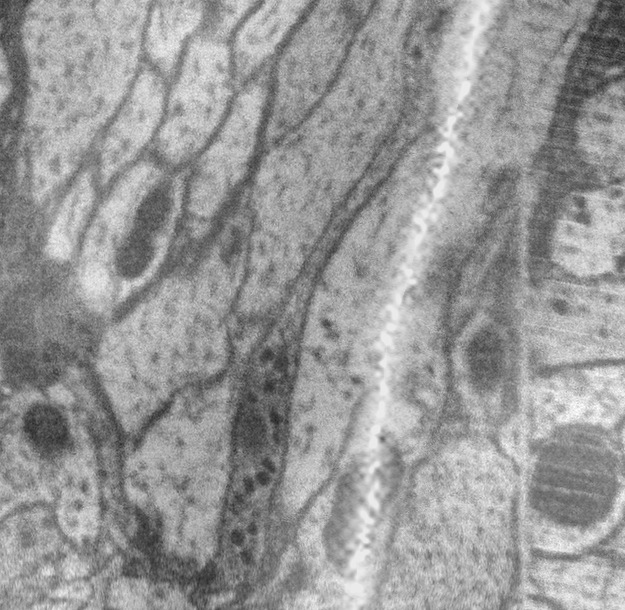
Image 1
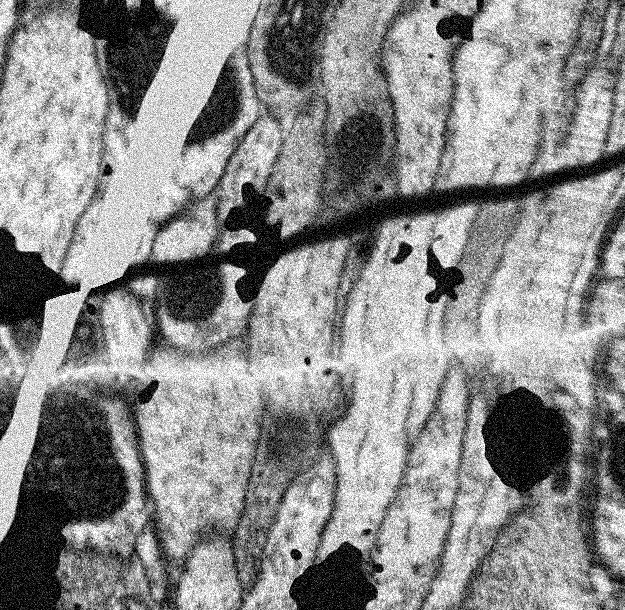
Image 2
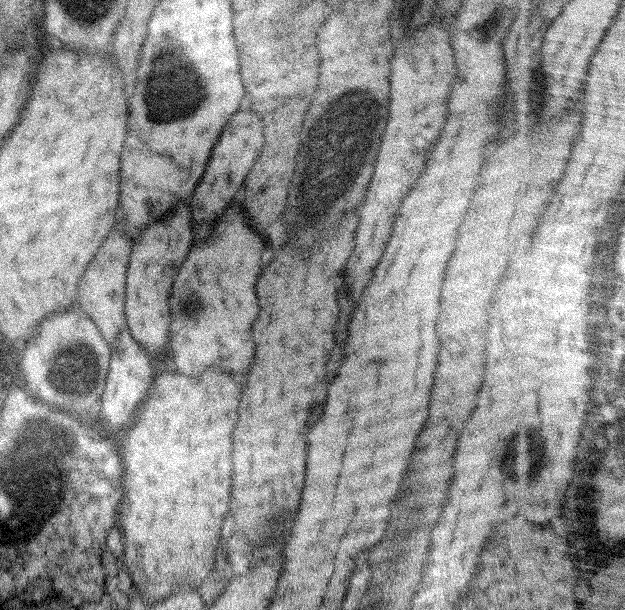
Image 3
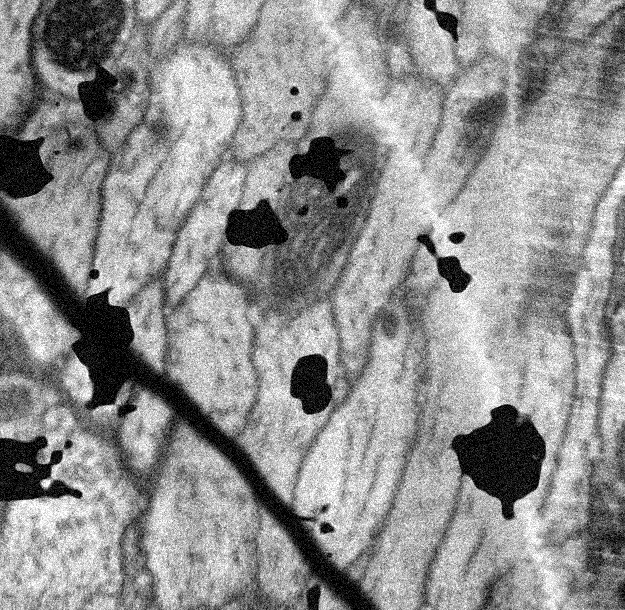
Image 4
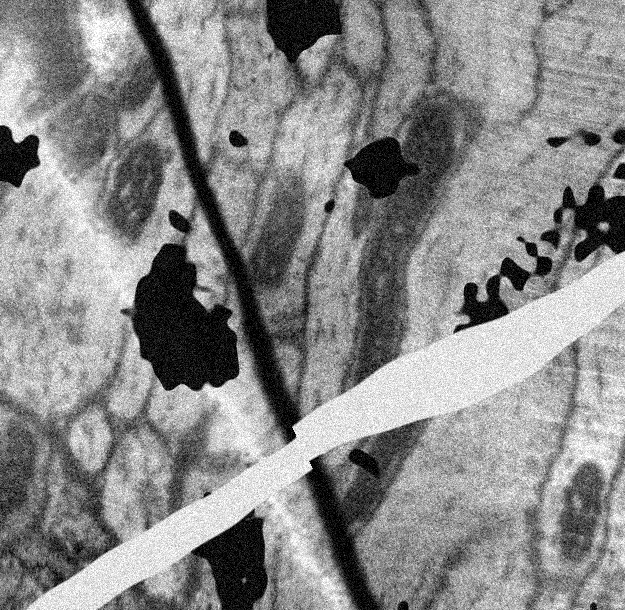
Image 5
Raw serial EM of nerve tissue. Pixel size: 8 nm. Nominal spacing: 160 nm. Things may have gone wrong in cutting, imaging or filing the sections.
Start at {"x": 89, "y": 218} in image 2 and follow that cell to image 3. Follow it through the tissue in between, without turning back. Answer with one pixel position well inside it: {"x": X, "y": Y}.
{"x": 102, "y": 291}

